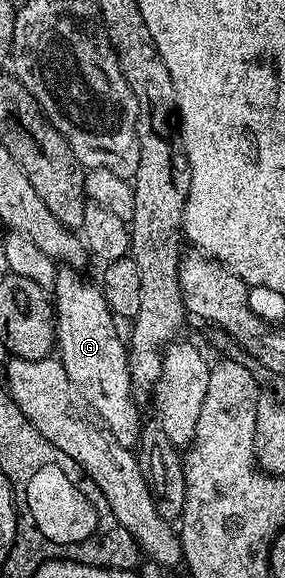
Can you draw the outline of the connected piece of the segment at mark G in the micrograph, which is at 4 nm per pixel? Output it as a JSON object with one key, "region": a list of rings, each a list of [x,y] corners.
{"region":[[[62,269],[54,276],[54,286],[52,288],[52,302],[55,306],[54,317],[56,320],[56,355],[62,360],[64,369],[76,385],[76,389],[82,391],[82,396],[96,409],[96,413],[108,425],[112,437],[120,441],[120,445],[133,448],[137,444],[138,436],[142,434],[144,420],[138,416],[138,407],[133,403],[130,390],[130,356],[127,344],[118,336],[119,324],[116,317],[110,312],[108,301],[104,297],[101,286],[89,283],[82,275],[77,275],[77,270]]]}

